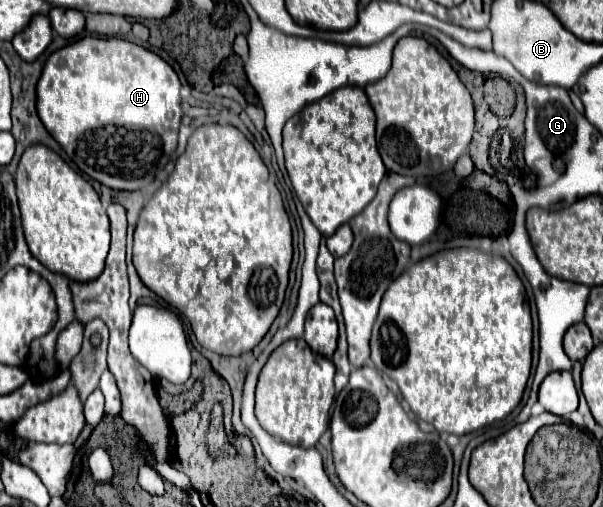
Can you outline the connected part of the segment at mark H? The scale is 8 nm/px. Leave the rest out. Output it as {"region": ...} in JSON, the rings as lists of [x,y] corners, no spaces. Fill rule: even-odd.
{"region":[[[84,36],[56,52],[52,52],[44,64],[42,76],[36,84],[36,112],[44,124],[44,128],[50,132],[50,136],[62,146],[62,150],[68,154],[68,158],[92,180],[114,188],[114,190],[140,190],[142,186],[150,184],[154,180],[154,174],[164,170],[164,166],[168,164],[172,152],[176,150],[178,144],[178,126],[180,126],[180,118],[182,118],[182,110],[180,110],[180,80],[176,76],[176,72],[172,70],[172,66],[168,62],[164,62],[158,54],[136,46],[128,40],[122,38],[96,38],[96,36]]]}

